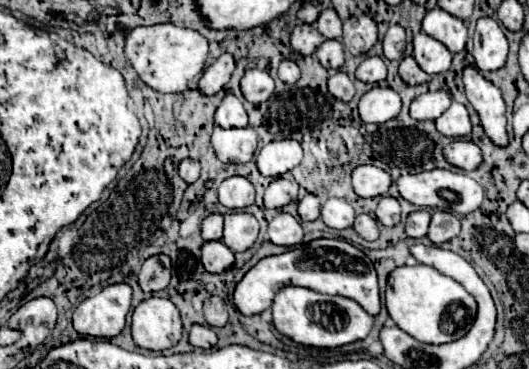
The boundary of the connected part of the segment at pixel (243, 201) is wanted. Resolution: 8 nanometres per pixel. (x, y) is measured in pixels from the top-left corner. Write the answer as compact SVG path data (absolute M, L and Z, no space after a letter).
M231 176L219 186L219 202L229 210L243 210L255 202L255 188L243 176Z

